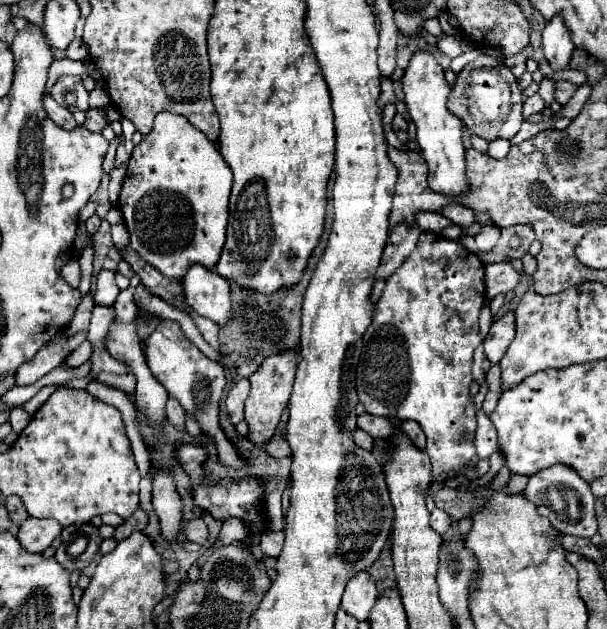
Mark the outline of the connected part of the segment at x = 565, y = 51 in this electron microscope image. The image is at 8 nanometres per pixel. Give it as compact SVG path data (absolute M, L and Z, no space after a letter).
M562 18L548 22L542 30L542 52L554 70L564 70L568 66L574 46Z

